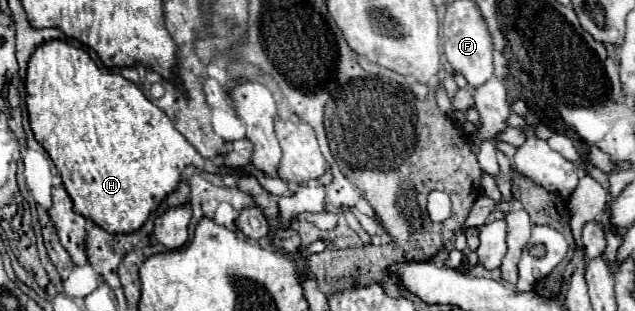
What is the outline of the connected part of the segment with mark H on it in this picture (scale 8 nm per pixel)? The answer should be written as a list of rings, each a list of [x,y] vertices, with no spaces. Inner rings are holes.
[[[49,41],[37,47],[33,57],[29,59],[25,87],[31,129],[35,133],[35,139],[43,145],[43,149],[49,153],[55,167],[59,169],[63,185],[73,199],[73,209],[109,233],[137,231],[159,207],[159,203],[177,189],[181,181],[181,171],[187,165],[205,167],[205,171],[209,173],[233,177],[253,173],[269,193],[291,197],[291,187],[279,177],[265,177],[255,167],[241,167],[239,171],[235,171],[215,167],[211,161],[205,161],[195,151],[195,147],[189,145],[189,141],[173,127],[171,119],[159,107],[155,107],[135,83],[123,79],[121,75],[101,71],[97,63],[89,57],[89,53],[81,47],[73,47],[65,41]]]

